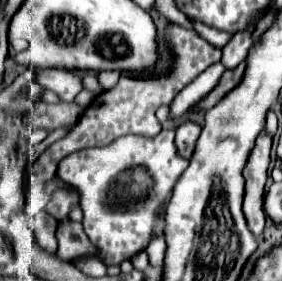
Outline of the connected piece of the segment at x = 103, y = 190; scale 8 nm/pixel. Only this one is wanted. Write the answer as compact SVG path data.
M161 129L155 137L123 135L105 147L75 151L59 163L61 179L81 191L83 229L99 247L105 265L119 265L147 247L157 209L167 203L173 185L189 165L179 157L173 137L173 129Z

